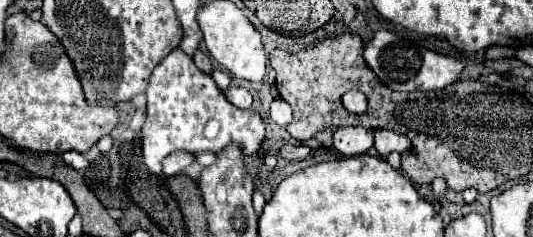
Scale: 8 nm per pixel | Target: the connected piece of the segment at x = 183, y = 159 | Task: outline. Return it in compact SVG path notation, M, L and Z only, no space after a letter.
M175 151L175 153L171 153L169 157L165 157L165 159L163 159L163 173L165 173L167 177L171 177L171 175L181 173L183 169L187 169L193 161L195 161L193 153Z

